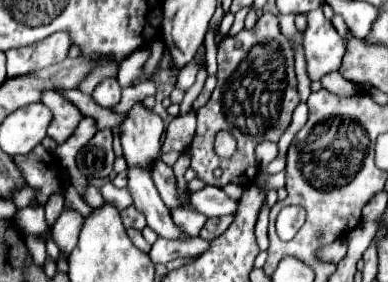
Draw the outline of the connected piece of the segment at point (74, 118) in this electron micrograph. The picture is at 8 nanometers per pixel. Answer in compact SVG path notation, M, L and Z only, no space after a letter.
M49 91L49 93L43 95L41 101L43 101L45 105L49 105L49 109L51 109L51 113L53 113L53 123L49 125L47 135L49 135L53 141L63 143L65 139L69 139L69 137L75 133L79 121L83 119L81 111L79 111L71 101L67 101L65 97L61 97L59 93L51 93L51 91Z

